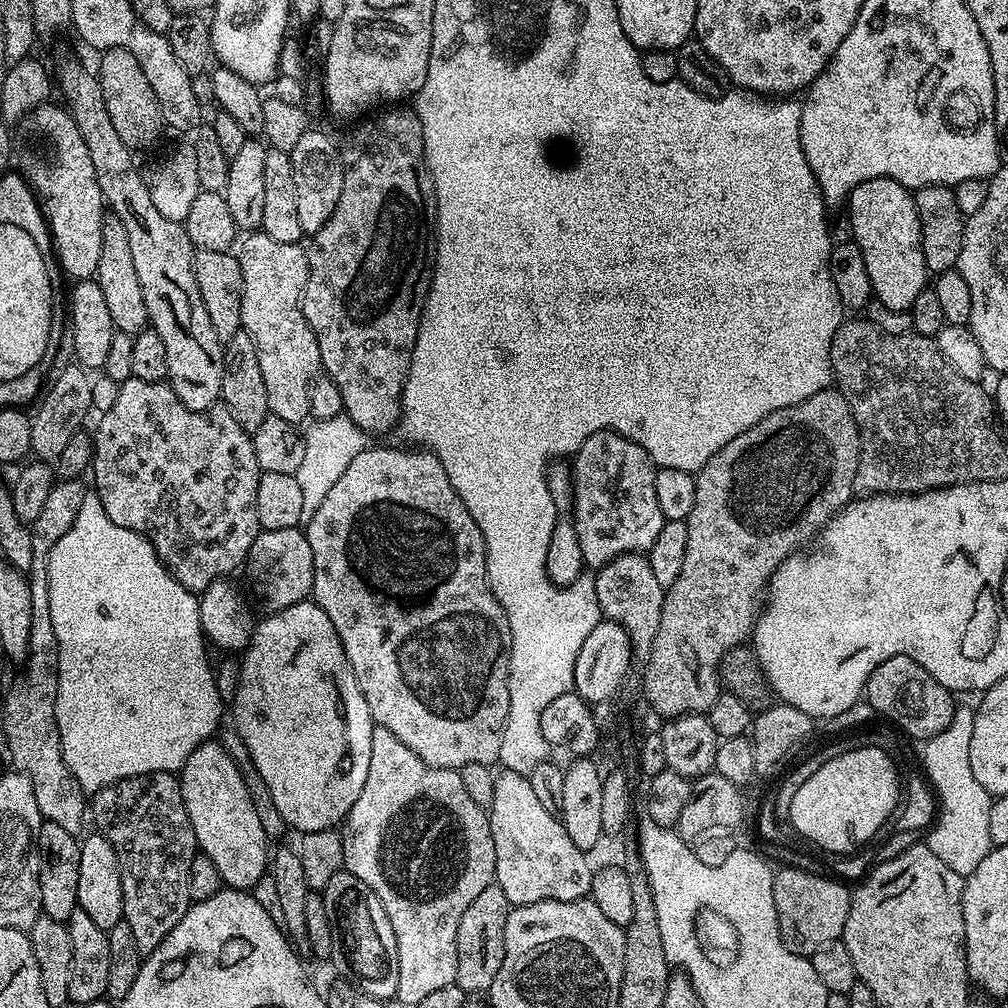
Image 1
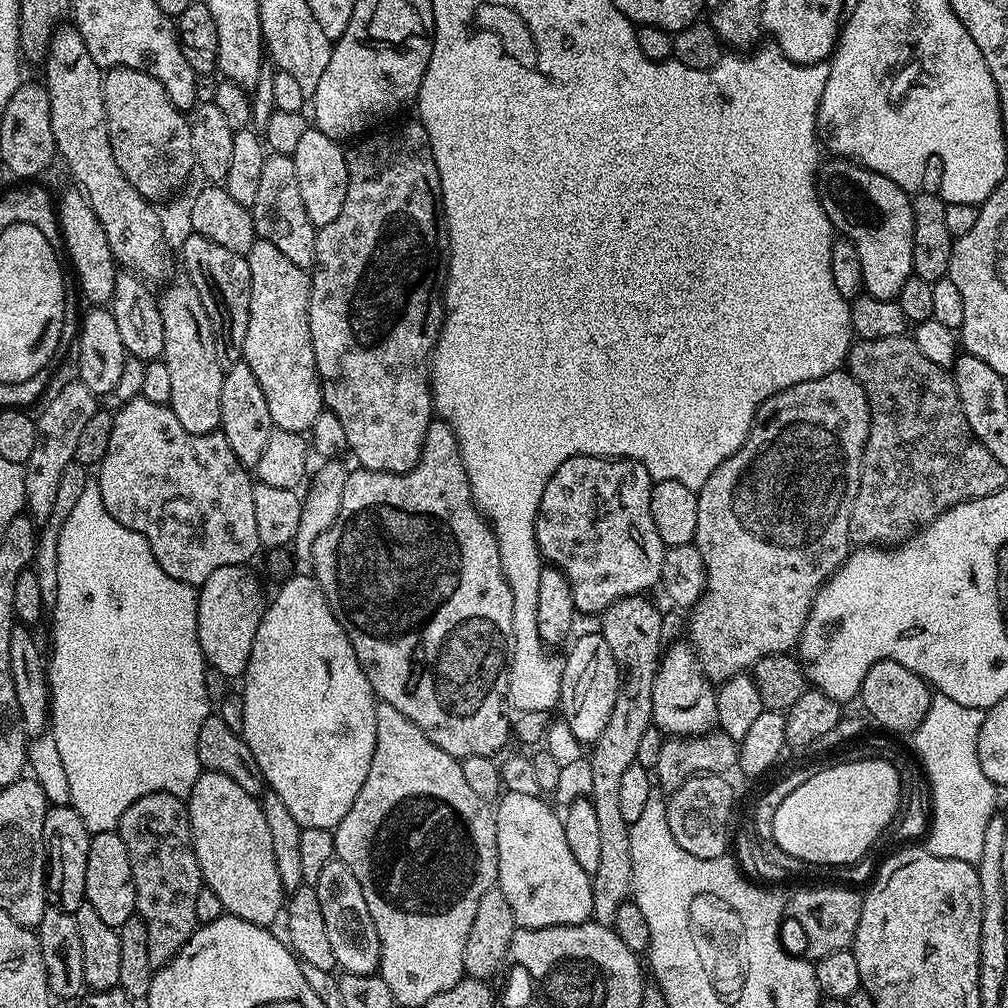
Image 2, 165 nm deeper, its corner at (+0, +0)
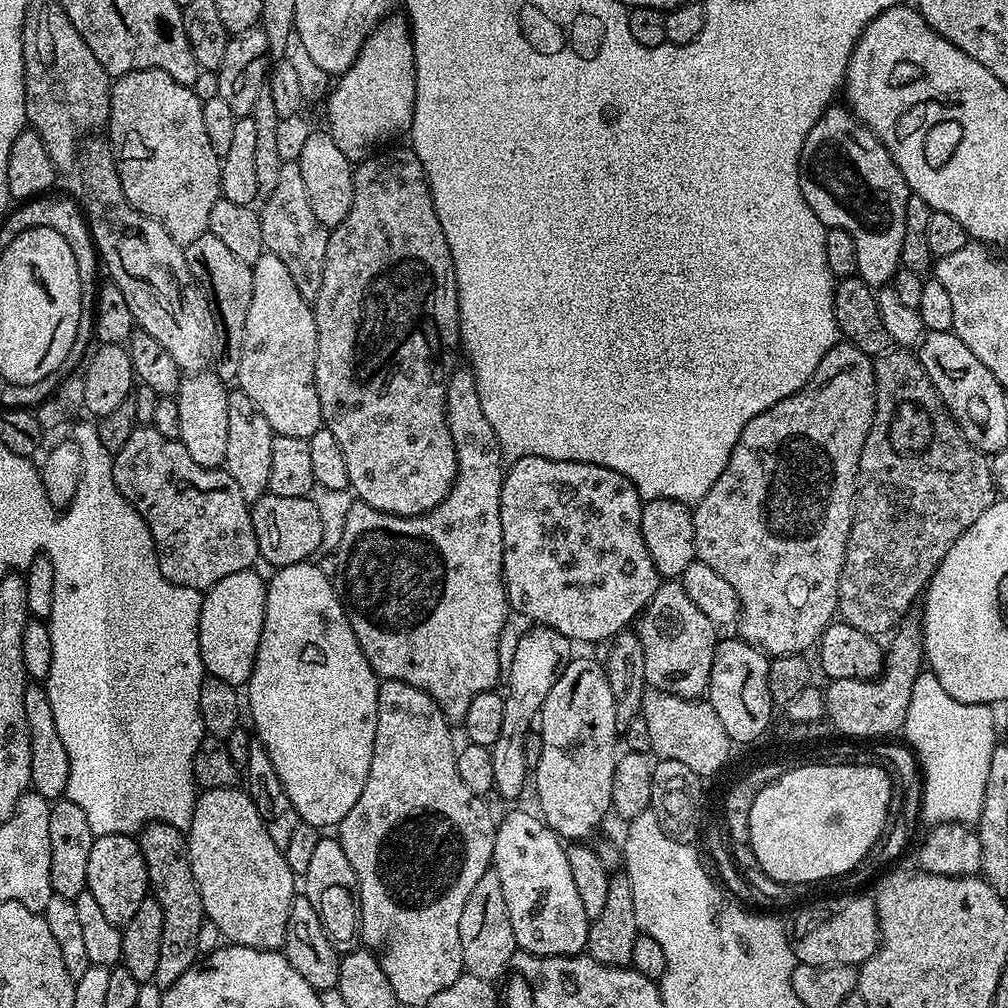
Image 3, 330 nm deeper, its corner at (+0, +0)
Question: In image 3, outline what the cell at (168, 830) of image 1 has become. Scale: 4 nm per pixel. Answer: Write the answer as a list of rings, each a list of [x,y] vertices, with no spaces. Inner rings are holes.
[[[145,824],[138,836],[142,858],[148,871],[151,895],[162,906],[162,951],[158,954],[158,970],[154,981],[157,989],[170,987],[182,974],[190,971],[198,960],[198,929],[205,920],[204,907],[192,867],[188,861],[188,842],[181,829],[169,824]]]

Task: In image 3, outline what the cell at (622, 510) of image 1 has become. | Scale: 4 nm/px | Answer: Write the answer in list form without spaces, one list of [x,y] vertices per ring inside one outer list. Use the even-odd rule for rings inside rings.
[[[521,456],[511,461],[510,467],[504,473],[502,482],[502,498],[500,499],[500,513],[502,514],[502,546],[504,547],[504,589],[508,595],[508,606],[513,613],[516,612],[526,619],[532,620],[533,625],[547,626],[558,630],[566,639],[579,642],[585,640],[592,644],[595,640],[611,641],[619,632],[625,631],[628,624],[637,619],[648,607],[656,589],[662,583],[662,577],[657,572],[654,562],[650,558],[650,550],[646,550],[646,542],[642,538],[642,510],[644,504],[640,499],[638,490],[622,474],[612,468],[570,462],[569,460],[551,460],[541,456]]]

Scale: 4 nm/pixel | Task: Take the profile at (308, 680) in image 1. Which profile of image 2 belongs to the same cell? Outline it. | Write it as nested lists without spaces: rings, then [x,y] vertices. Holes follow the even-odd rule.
[[[293,574],[283,581],[280,593],[271,597],[264,609],[248,668],[242,675],[242,733],[250,754],[262,770],[264,783],[294,814],[301,828],[335,829],[346,818],[346,810],[354,806],[366,773],[370,771],[370,758],[374,758],[376,741],[376,695],[364,673],[364,667],[350,646],[346,630],[334,618],[326,602],[320,583],[311,574]]]

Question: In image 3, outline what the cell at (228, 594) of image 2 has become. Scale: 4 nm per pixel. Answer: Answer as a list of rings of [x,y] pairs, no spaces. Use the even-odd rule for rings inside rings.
[[[255,569],[227,575],[203,595],[199,614],[199,652],[205,671],[237,688],[252,676],[265,620],[267,581]]]

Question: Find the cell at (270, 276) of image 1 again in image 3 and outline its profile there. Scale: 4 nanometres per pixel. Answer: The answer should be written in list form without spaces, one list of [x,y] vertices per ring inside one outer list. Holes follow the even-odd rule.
[[[263,252],[250,267],[250,314],[246,314],[246,338],[236,375],[238,388],[262,410],[275,435],[307,441],[324,422],[314,382],[318,350],[316,314],[310,301],[298,294],[290,269],[272,252]]]

